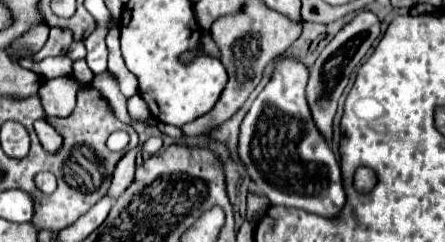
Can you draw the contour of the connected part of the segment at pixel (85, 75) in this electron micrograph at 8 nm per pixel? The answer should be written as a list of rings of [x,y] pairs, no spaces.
[[[76,60],[76,62],[72,64],[72,76],[74,76],[76,80],[80,80],[82,84],[90,84],[92,78],[94,78],[94,74],[92,74],[92,70],[88,68],[86,60]]]

